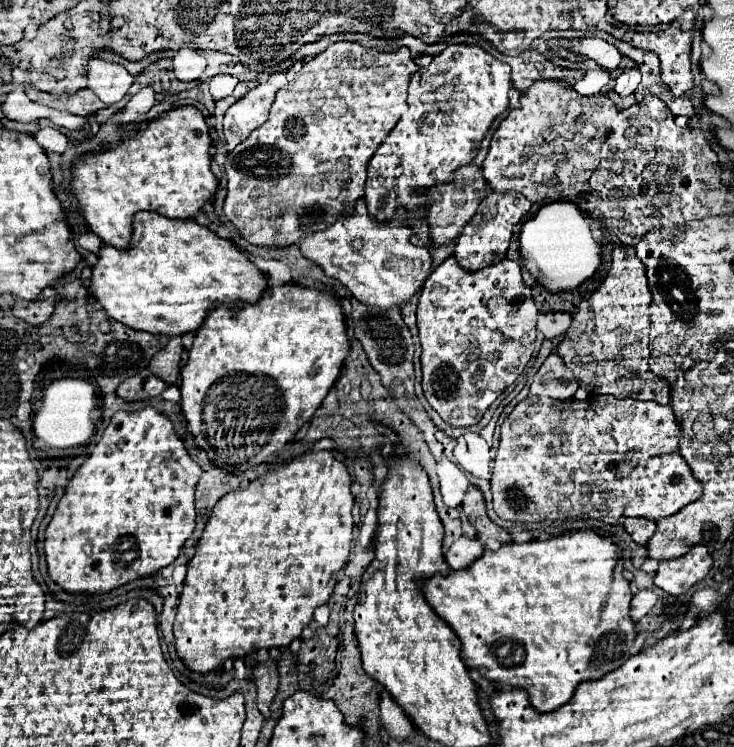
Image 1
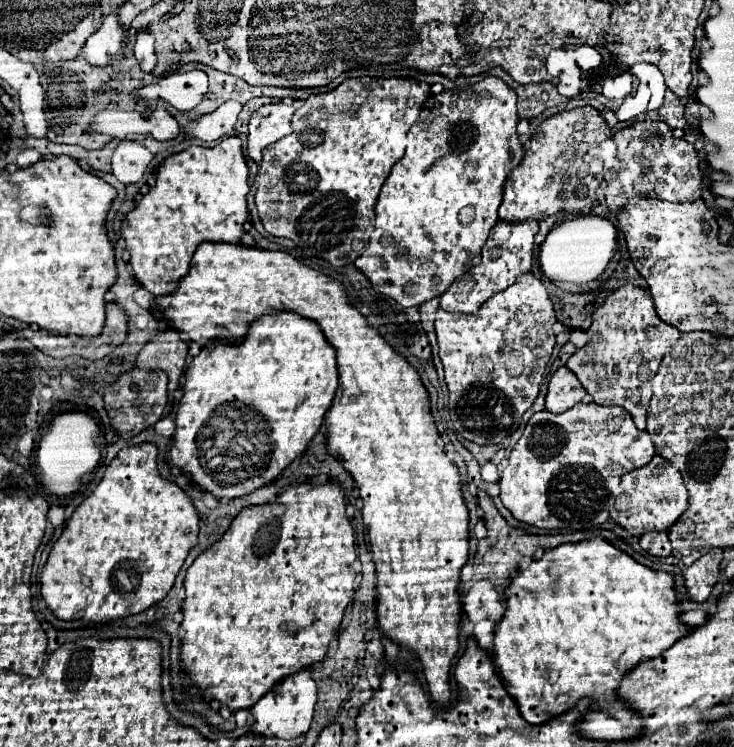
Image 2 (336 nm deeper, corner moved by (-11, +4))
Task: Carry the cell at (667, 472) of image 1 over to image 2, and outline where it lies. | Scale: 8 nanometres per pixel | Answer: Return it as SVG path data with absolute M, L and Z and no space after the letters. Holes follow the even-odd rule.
M654 455L654 459L634 469L632 473L622 477L622 493L616 497L616 505L610 509L610 517L628 529L630 535L642 535L644 531L666 531L674 525L674 521L688 509L688 489L682 481L680 471L662 455Z

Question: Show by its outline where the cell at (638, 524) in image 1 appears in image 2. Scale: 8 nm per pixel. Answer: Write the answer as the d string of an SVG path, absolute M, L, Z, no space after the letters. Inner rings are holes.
M648 531L640 537L640 545L646 553L652 553L652 555L658 555L658 557L664 557L664 555L670 555L670 539L668 539L668 533L666 531Z

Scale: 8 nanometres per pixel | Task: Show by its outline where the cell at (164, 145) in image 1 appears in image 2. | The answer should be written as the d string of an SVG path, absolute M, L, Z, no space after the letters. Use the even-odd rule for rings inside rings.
M224 137L216 147L198 147L192 145L180 153L170 155L162 161L156 173L156 185L150 187L136 207L126 213L122 219L122 239L126 241L126 251L130 253L130 265L138 283L142 283L152 295L166 295L176 289L178 279L188 273L192 251L200 245L200 241L224 241L238 243L244 229L244 221L248 217L246 209L246 193L248 193L248 167L242 155L240 137Z

